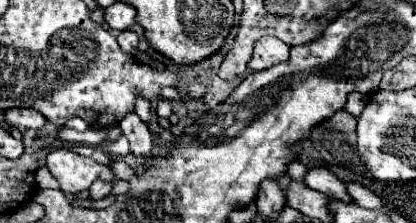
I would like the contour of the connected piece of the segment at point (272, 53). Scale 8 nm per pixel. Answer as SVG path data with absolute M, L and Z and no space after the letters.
M261 37L255 43L253 49L253 57L249 61L249 71L261 71L261 69L269 69L271 65L277 65L281 61L287 61L289 57L289 47L277 39L277 37Z

